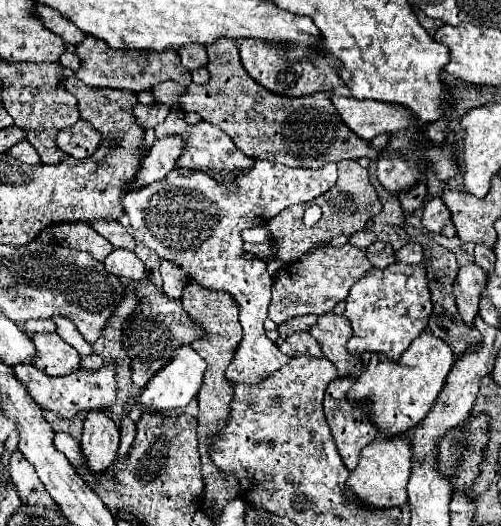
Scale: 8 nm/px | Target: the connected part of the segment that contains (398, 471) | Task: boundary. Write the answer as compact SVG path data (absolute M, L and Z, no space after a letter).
M403 436L377 438L361 450L361 460L347 480L347 490L367 508L385 510L407 502L407 480L411 474L411 448Z

